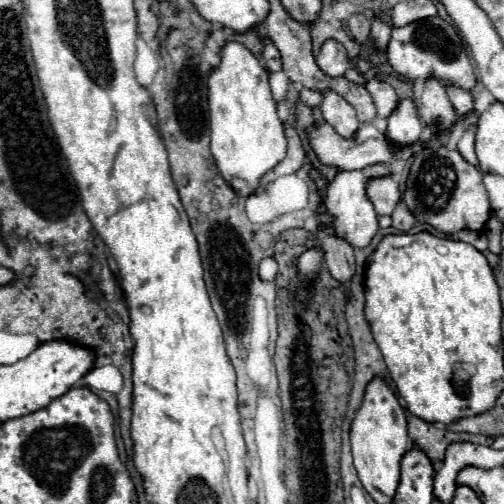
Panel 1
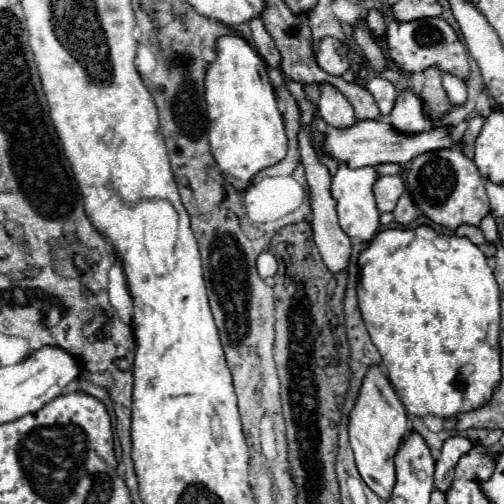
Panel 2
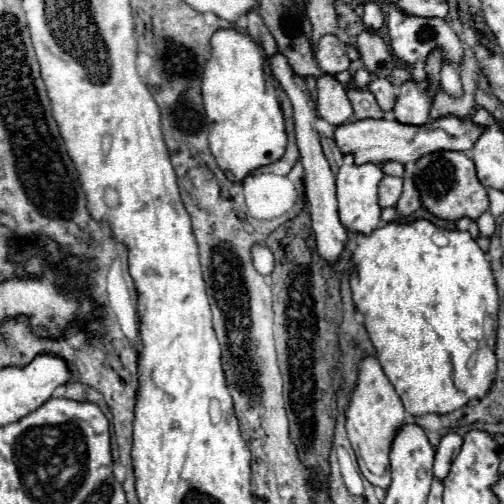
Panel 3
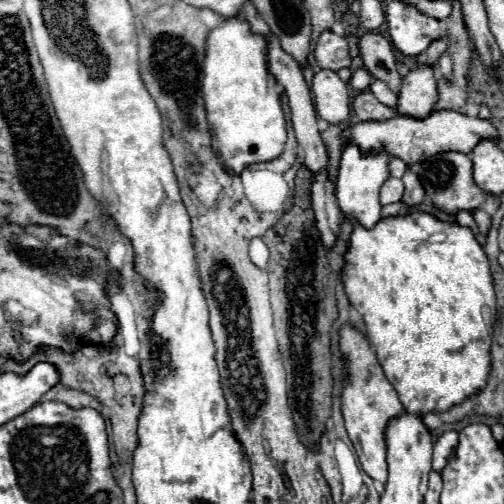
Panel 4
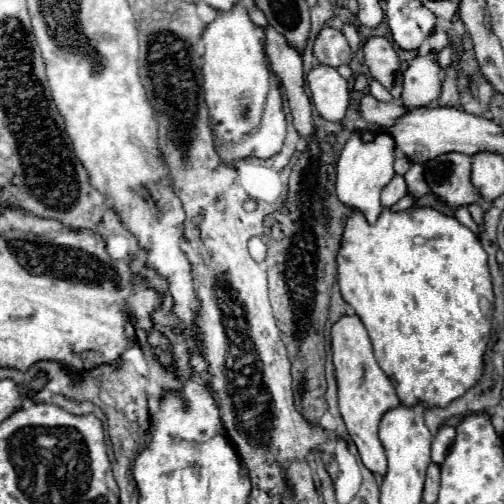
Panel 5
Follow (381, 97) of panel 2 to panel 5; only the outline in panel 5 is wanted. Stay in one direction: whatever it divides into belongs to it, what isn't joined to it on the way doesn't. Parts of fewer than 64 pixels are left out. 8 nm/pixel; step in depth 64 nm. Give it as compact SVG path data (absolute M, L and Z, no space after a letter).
M374 80L368 88L370 88L370 94L372 94L376 100L380 100L380 102L394 102L392 94L390 94L390 92L380 84L380 82L376 82L376 80Z

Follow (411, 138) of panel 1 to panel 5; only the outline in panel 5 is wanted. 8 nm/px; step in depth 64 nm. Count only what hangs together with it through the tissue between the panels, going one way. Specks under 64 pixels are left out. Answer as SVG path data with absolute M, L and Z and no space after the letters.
M436 54L416 56L404 72L402 104L408 110L424 108L436 102L440 96L440 66Z

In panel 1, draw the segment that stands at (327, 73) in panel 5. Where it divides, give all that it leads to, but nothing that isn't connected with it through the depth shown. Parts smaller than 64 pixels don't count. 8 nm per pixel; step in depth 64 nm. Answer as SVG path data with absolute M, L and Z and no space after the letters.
M326 92L322 100L322 116L324 120L342 136L342 138L354 138L356 130L360 128L360 122L356 118L356 110L336 92Z

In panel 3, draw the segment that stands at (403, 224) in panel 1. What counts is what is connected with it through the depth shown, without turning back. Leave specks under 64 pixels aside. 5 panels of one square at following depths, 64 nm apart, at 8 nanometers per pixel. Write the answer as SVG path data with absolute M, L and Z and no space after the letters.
M404 178L404 192L396 204L396 212L402 218L408 218L412 212L416 212L420 208L420 196L418 190L414 186L414 182L410 178Z

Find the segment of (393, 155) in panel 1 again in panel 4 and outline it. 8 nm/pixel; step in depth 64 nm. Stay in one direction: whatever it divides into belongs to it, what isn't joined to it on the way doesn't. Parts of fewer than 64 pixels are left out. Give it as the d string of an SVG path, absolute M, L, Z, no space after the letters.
M440 110L432 112L424 120L416 120L410 116L394 116L390 120L368 120L360 124L350 124L348 128L342 130L342 138L348 144L356 144L362 152L388 152L390 156L396 156L404 160L408 166L416 162L428 160L428 156L456 150L456 152L472 152L474 146L482 138L498 138L498 130L492 126L490 120L480 120L480 118L470 118L452 110Z

